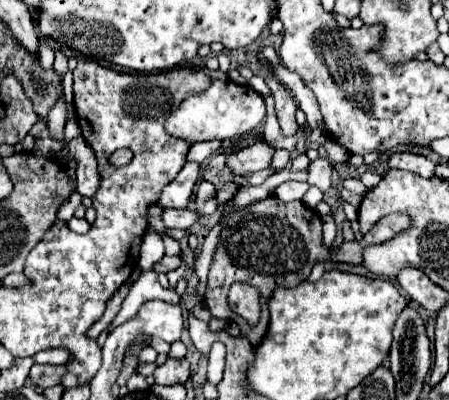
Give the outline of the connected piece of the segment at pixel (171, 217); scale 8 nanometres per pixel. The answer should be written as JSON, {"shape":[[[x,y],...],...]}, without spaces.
{"shape":[[[165,209],[163,211],[163,223],[171,229],[191,229],[195,223],[199,223],[199,213],[191,209]]]}

